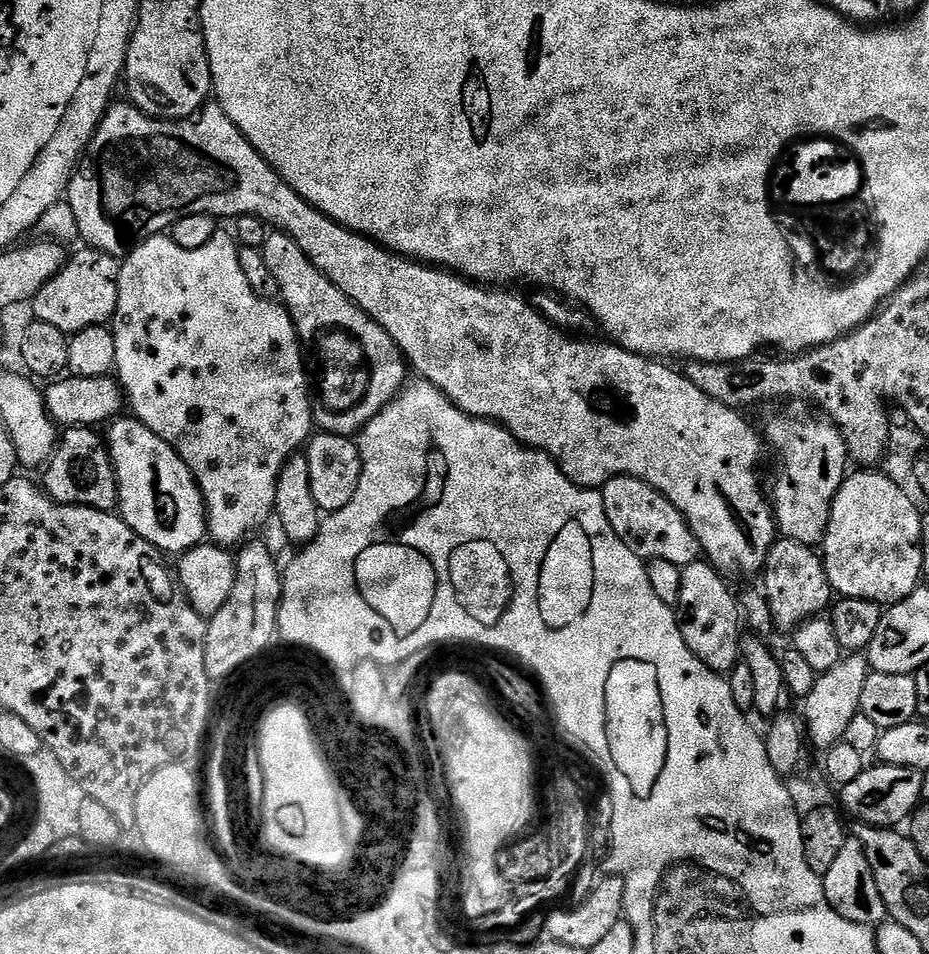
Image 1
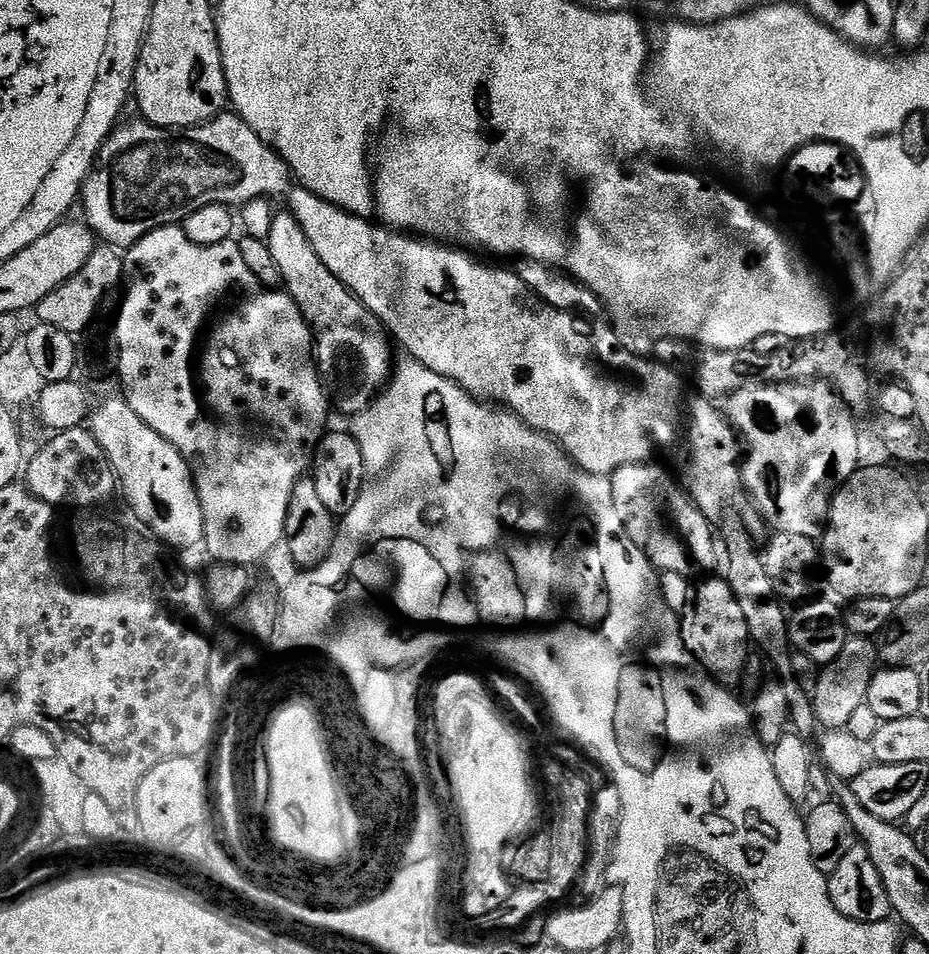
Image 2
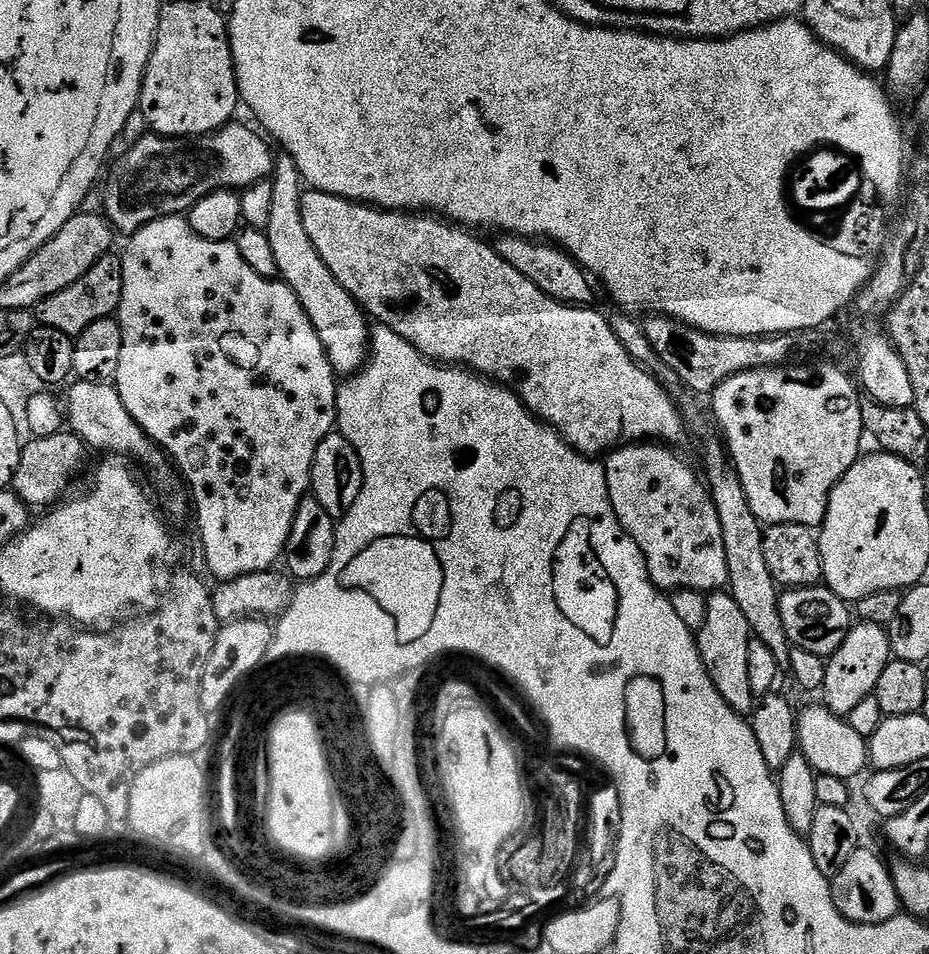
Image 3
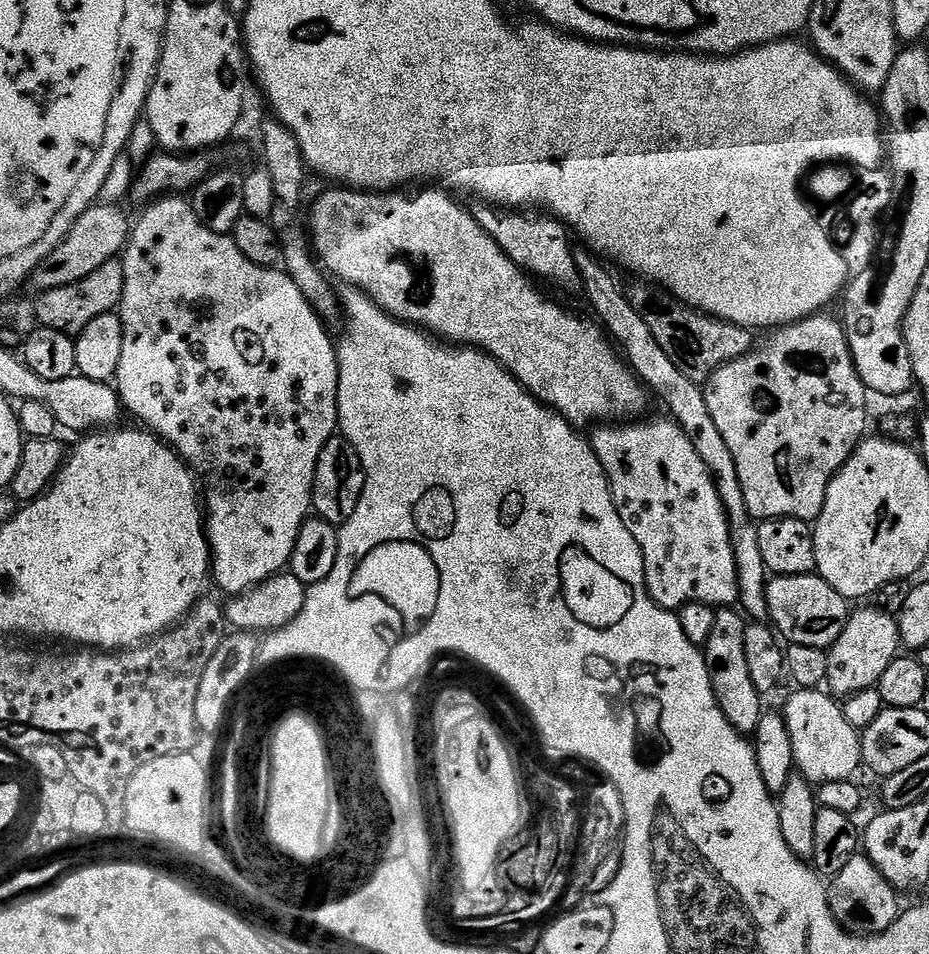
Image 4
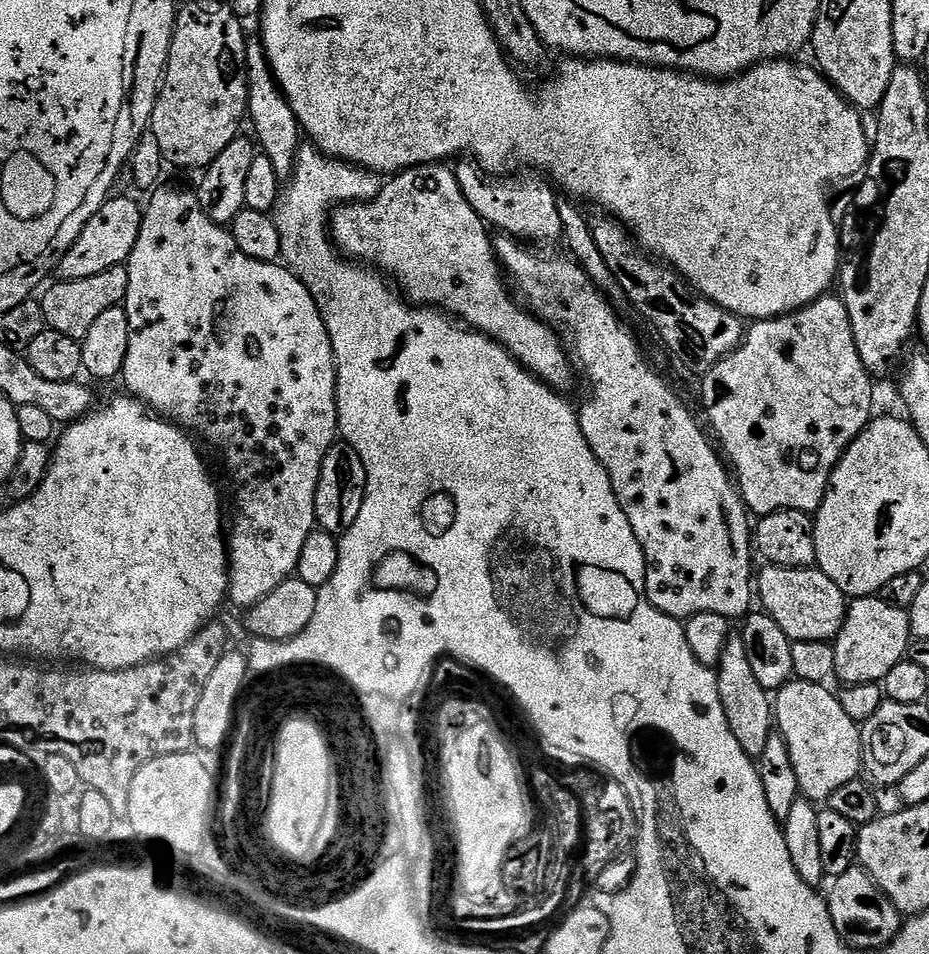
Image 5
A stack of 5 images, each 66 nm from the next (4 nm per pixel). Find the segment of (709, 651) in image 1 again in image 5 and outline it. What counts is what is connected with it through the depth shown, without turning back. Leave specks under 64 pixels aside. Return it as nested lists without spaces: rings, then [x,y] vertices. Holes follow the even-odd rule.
[[[729,635],[715,674],[718,698],[722,698],[722,710],[726,710],[730,734],[734,734],[738,746],[742,746],[748,756],[760,757],[762,750],[766,750],[766,742],[770,742],[774,734],[774,700],[769,689],[764,688],[762,682],[758,682],[757,676],[754,675],[750,661],[746,659],[746,650],[740,635]]]

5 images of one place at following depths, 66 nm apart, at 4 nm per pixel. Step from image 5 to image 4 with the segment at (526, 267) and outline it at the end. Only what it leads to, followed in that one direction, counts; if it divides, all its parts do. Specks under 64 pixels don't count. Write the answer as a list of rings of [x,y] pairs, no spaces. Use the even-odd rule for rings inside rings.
[[[674,419],[648,420],[645,424],[636,423],[640,422],[620,422],[615,426],[597,427],[593,431],[597,432],[590,436],[590,443],[598,462],[602,462],[602,470],[606,474],[610,494],[614,498],[614,506],[618,510],[618,518],[622,518],[626,530],[630,530],[630,534],[634,534],[634,542],[638,542],[638,550],[642,550],[644,585],[648,587],[650,598],[659,608],[669,610],[679,610],[686,607],[687,604],[710,604],[717,610],[735,605],[740,596],[738,570],[735,566],[734,546],[731,542],[731,526],[728,524],[727,511],[724,509],[718,490],[715,488],[714,478],[711,477],[710,470],[706,468],[706,464],[698,456],[698,451],[690,442],[690,438],[687,437],[687,434],[683,432]]]

